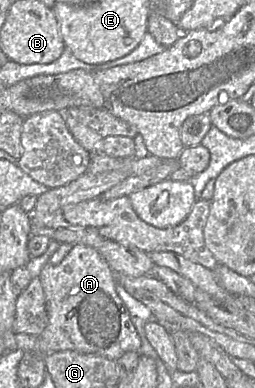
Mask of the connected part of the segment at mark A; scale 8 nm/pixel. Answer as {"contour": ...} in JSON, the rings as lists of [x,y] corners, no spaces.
{"contour":[[[72,244],[71,250],[58,265],[47,263],[42,268],[39,279],[46,299],[47,326],[37,337],[34,352],[44,357],[58,351],[74,350],[116,361],[126,352],[140,351],[142,342],[127,307],[116,291],[115,273],[97,249]]]}

